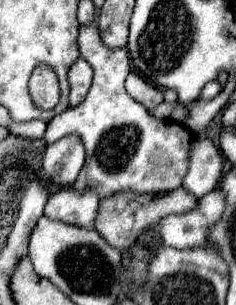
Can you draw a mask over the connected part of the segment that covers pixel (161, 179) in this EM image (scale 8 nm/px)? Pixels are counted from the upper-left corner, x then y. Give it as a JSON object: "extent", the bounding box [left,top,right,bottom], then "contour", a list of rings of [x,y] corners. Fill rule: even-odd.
{"extent":[45,25,195,199],"contour":[[[95,25],[79,29],[81,57],[93,67],[93,85],[87,97],[73,109],[53,117],[45,131],[45,141],[55,143],[61,135],[75,133],[85,145],[85,165],[73,183],[77,191],[93,191],[99,199],[119,191],[133,191],[139,195],[167,193],[181,187],[189,169],[189,153],[195,135],[181,123],[169,119],[155,119],[149,111],[129,97],[125,91],[125,77],[131,71],[129,53],[125,49],[109,49],[103,45]]]}

